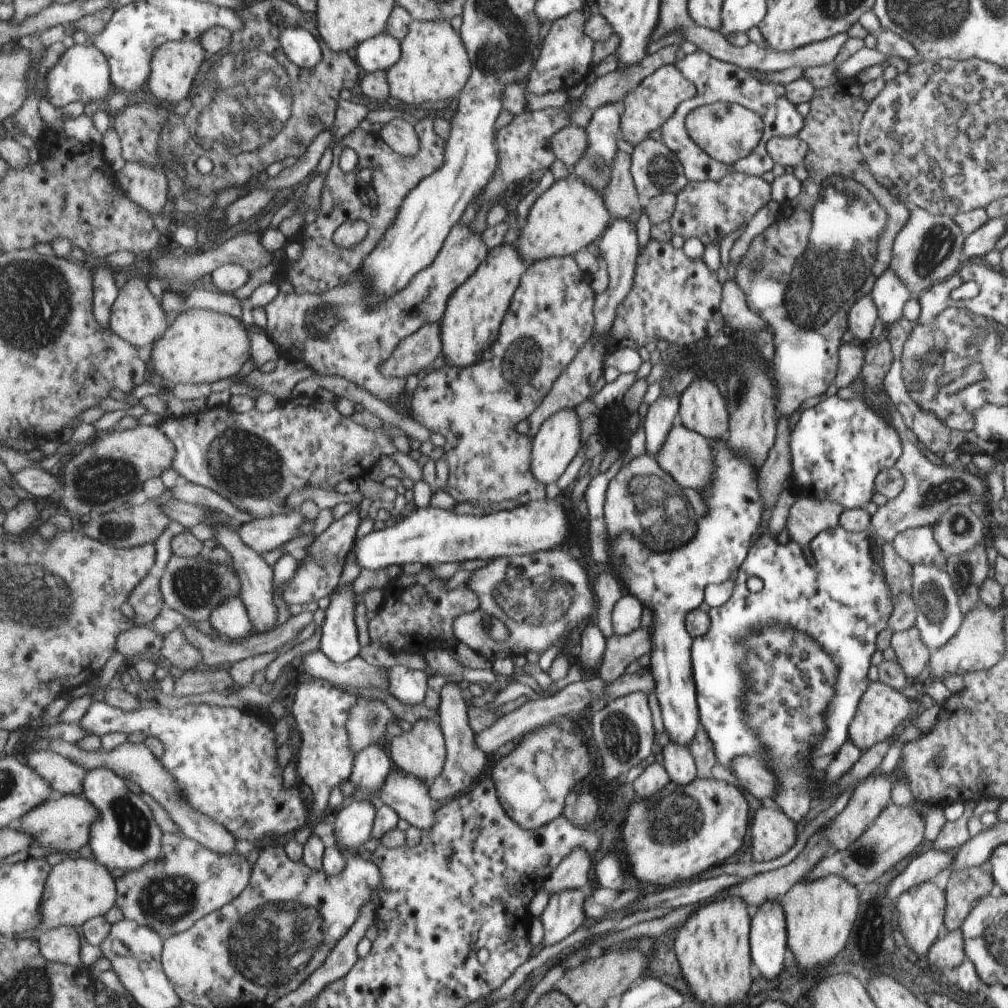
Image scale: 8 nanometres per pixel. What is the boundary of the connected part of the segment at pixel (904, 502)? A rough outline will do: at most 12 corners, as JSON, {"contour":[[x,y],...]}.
{"contour":[[890,402],[905,442],[894,467],[903,489],[873,507],[868,532],[881,547],[932,526],[949,506],[986,500],[984,476],[932,464]]}

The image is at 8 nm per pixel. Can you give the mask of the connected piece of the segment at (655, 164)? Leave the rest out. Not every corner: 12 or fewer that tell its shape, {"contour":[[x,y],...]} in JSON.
{"contour":[[654,138],[635,146],[631,175],[644,202],[689,182]]}

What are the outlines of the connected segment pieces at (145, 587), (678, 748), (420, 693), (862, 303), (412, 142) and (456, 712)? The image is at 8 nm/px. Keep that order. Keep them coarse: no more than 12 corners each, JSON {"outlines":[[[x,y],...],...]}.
{"outlines":[[[150,575],[129,604],[135,622],[152,625],[166,603],[161,578]],[[670,740],[662,753],[672,783],[697,777],[689,746]],[[389,668],[389,691],[405,706],[425,699],[428,674]],[[863,295],[848,310],[854,338],[868,340],[878,316],[871,295]],[[397,117],[378,135],[398,154],[418,154],[414,125]],[[454,681],[439,693],[448,755],[429,786],[436,806],[466,792],[487,761]]]}

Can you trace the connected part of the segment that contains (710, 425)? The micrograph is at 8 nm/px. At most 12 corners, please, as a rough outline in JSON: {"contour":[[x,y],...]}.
{"contour":[[699,378],[680,396],[678,421],[707,439],[729,432],[718,386]]}

